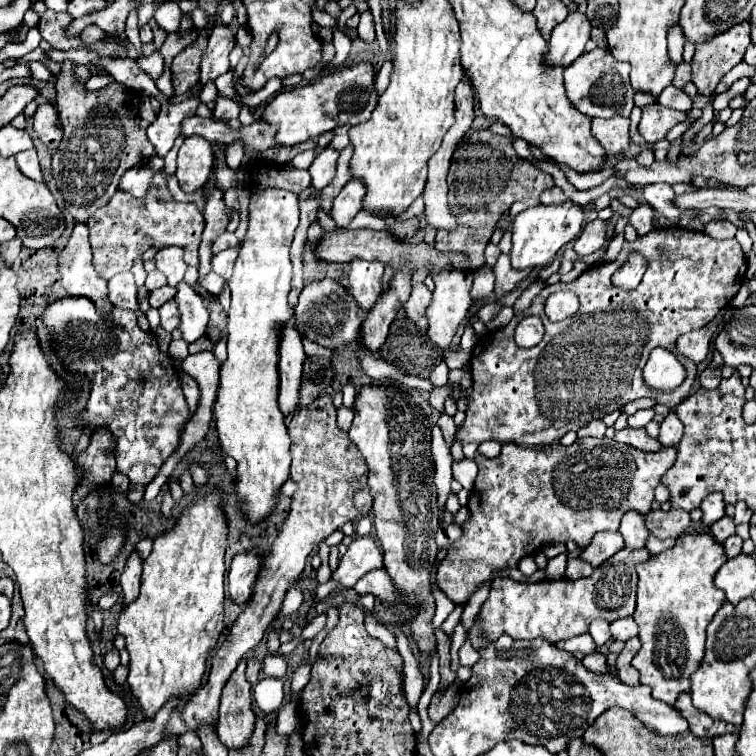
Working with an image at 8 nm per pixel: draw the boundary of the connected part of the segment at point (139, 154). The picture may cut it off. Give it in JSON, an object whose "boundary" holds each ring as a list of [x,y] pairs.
{"boundary":[[[64,63],[56,77],[56,109],[62,121],[62,143],[52,157],[52,175],[62,193],[70,215],[86,223],[86,219],[116,193],[120,177],[142,161],[156,155],[146,131],[140,127],[140,93],[112,81],[110,85],[88,91],[74,73],[76,63]]]}

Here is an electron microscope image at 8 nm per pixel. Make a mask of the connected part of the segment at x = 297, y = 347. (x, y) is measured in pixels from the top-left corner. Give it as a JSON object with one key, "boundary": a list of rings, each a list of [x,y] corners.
{"boundary":[[[288,325],[284,329],[284,339],[280,341],[280,411],[284,417],[292,417],[300,403],[300,381],[302,381],[302,363],[304,347],[298,331]]]}

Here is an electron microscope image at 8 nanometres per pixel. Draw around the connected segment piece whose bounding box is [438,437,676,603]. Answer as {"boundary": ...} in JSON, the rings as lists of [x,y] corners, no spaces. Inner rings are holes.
{"boundary":[[[584,437],[570,447],[552,443],[546,447],[530,449],[506,443],[498,457],[486,459],[482,455],[476,455],[474,461],[478,463],[478,477],[468,501],[470,519],[466,525],[462,525],[462,537],[448,547],[448,555],[438,567],[438,585],[454,603],[464,603],[478,589],[478,585],[490,577],[492,571],[516,567],[524,555],[532,555],[538,549],[548,547],[550,541],[574,541],[576,545],[586,547],[598,531],[618,531],[620,519],[626,511],[636,509],[646,515],[652,509],[654,489],[676,461],[676,447],[662,447],[656,453],[646,453],[628,445],[620,445],[608,437]],[[572,505],[596,507],[576,509]]]}

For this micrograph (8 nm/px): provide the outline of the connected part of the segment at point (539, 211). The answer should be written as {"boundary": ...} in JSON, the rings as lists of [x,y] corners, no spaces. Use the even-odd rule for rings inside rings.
{"boundary":[[[564,201],[562,205],[536,205],[522,211],[514,219],[514,233],[512,233],[512,267],[528,269],[528,267],[544,267],[554,259],[562,245],[572,241],[584,227],[584,213],[582,207]]]}

